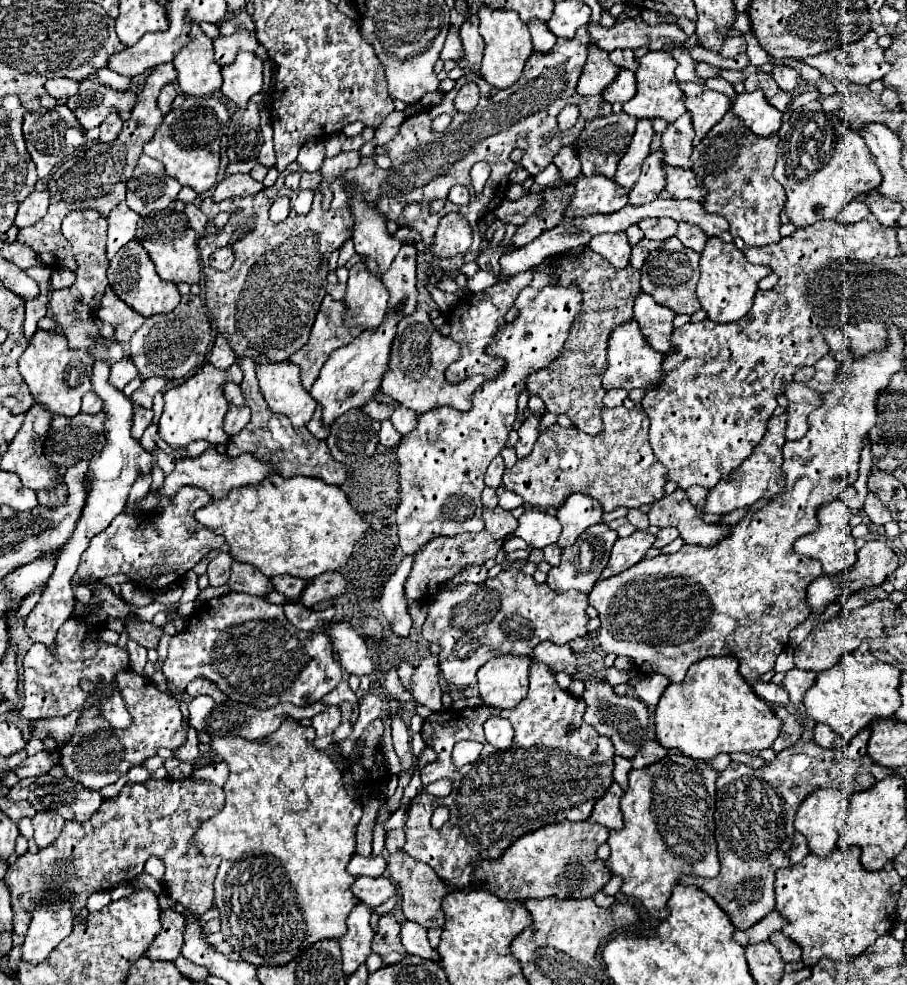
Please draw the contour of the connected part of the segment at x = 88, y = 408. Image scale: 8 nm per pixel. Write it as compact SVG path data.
M88 391L82 399L82 413L100 413L102 411L102 399L94 395L94 391Z

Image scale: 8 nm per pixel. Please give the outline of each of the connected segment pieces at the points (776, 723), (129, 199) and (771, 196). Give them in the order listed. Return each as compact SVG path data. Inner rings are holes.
M734 656L706 657L698 663L694 663L688 669L688 675L682 683L672 683L664 691L658 707L656 707L656 739L662 743L662 747L672 749L678 747L686 757L692 759L712 759L718 753L734 753L734 751L744 751L752 757L758 757L762 749L772 747L776 737L782 731L782 721L774 715L774 711L762 701L754 689L742 679L738 673L738 661Z
M142 155L134 167L132 177L128 179L126 203L138 215L150 215L176 201L180 189L182 185L178 179L170 177L160 161Z
M728 111L722 123L714 125L710 135L694 147L692 171L702 179L708 189L702 201L708 213L718 213L730 223L732 237L744 239L746 245L770 245L780 241L780 211L786 203L784 187L772 177L776 165L778 135L770 139L758 139L746 131L742 119Z

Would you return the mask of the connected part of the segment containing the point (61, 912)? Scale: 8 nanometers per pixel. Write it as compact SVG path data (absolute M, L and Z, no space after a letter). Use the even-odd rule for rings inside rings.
M70 901L52 907L38 907L32 913L32 923L22 945L22 959L32 965L42 963L58 947L58 943L70 935L72 927L74 915L70 909Z

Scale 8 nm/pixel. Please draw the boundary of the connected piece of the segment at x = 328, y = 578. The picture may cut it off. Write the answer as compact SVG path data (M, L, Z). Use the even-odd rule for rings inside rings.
M326 571L318 579L310 579L304 593L300 595L300 601L306 607L312 607L322 601L334 601L346 593L346 579L338 571Z

